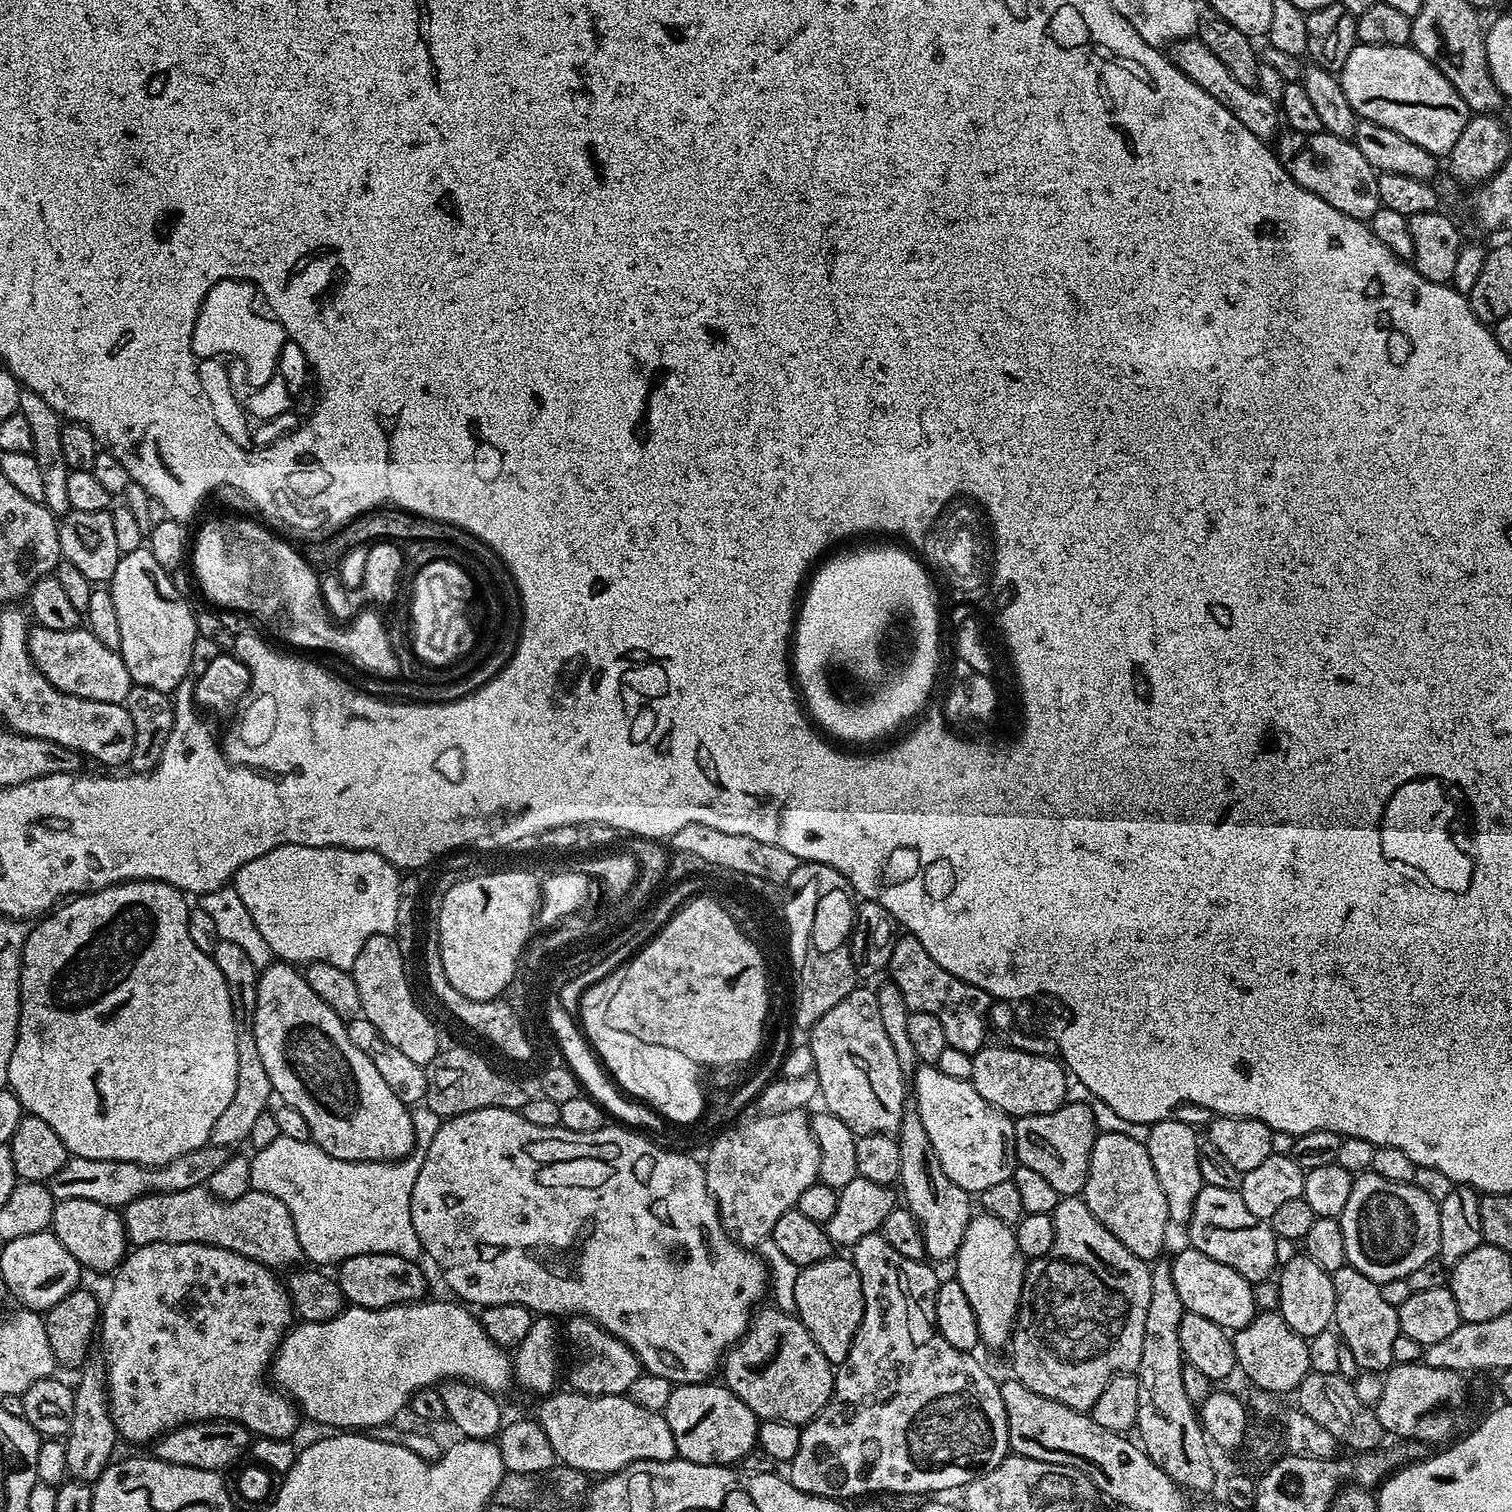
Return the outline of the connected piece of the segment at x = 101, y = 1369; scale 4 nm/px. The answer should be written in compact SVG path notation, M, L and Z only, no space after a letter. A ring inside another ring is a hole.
M100 1362L92 1363L83 1365L79 1373L80 1381L74 1384L74 1422L70 1422L70 1430L64 1440L69 1477L87 1482L95 1482L105 1468L113 1463L117 1455L116 1440L118 1441L112 1413L108 1411L108 1381L105 1365Z

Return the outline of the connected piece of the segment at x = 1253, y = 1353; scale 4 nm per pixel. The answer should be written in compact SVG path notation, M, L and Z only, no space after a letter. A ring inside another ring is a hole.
M1279 1311L1260 1312L1245 1328L1239 1329L1232 1336L1232 1345L1239 1371L1252 1386L1262 1391L1282 1394L1295 1393L1310 1372L1308 1340L1295 1332L1281 1318Z

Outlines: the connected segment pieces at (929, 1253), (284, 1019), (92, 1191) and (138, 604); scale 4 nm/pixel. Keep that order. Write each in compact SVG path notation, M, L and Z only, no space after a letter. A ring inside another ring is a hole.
M912 1106L905 1107L900 1117L898 1158L902 1158L898 1188L908 1212L922 1230L925 1257L929 1261L951 1261L962 1246L962 1238L966 1238L966 1226L974 1215L974 1200L969 1192L962 1190L962 1186L946 1178L946 1170L942 1170L942 1162L938 1162L938 1154L934 1154L934 1146L930 1146L920 1115Z
M273 962L259 973L255 1008L251 1013L251 1020L250 1034L256 1039L262 1066L266 1066L266 1074L270 1074L273 1093L277 1097L281 1096L279 1099L283 1103L296 1108L298 1114L306 1118L312 1131L313 1144L339 1160L391 1162L411 1154L415 1146L415 1134L409 1105L404 1104L398 1098L398 1094L390 1090L390 1086L386 1086L386 1078L378 1074L378 1066L374 1066L374 1062L370 1062L370 1058L366 1058L366 1054L362 1054L358 1046L349 1042L347 1023L341 1020L338 1014L334 1014L334 1010L330 1010L330 1006L326 1006L326 1002L322 1002L322 998L318 998L314 990L310 990L304 973L299 967L288 962ZM271 988L296 988L296 992L283 996L280 992L268 992ZM315 1048L321 1048L328 1056L336 1056L336 1061L332 1064L332 1073L328 1076L328 1089L324 1092L325 1105L320 1101L318 1093L304 1088L304 1052L312 1052Z
M215 1146L187 1152L159 1166L149 1166L134 1160L99 1160L69 1155L62 1170L58 1170L58 1174L54 1174L46 1183L56 1201L86 1198L86 1202L102 1202L102 1206L120 1210L134 1198L149 1196L151 1192L177 1192L207 1185L214 1170L218 1170L225 1159L225 1149Z
M141 546L132 553L121 555L110 581L114 610L118 610L118 630L122 634L118 651L120 657L124 659L124 665L133 684L154 686L154 690L162 690L169 694L175 693L175 688L184 679L189 679L190 654L194 650L194 642L198 635L193 609L188 609L187 602L172 585L172 579L165 568L158 566L152 551L147 546Z

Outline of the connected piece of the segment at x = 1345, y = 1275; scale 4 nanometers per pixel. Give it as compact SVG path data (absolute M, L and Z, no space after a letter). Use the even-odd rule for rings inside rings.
M1347 1266L1332 1273L1336 1314L1334 1328L1352 1360L1368 1372L1384 1374L1394 1364L1394 1338L1400 1335L1397 1308L1382 1298L1380 1285L1358 1270Z

